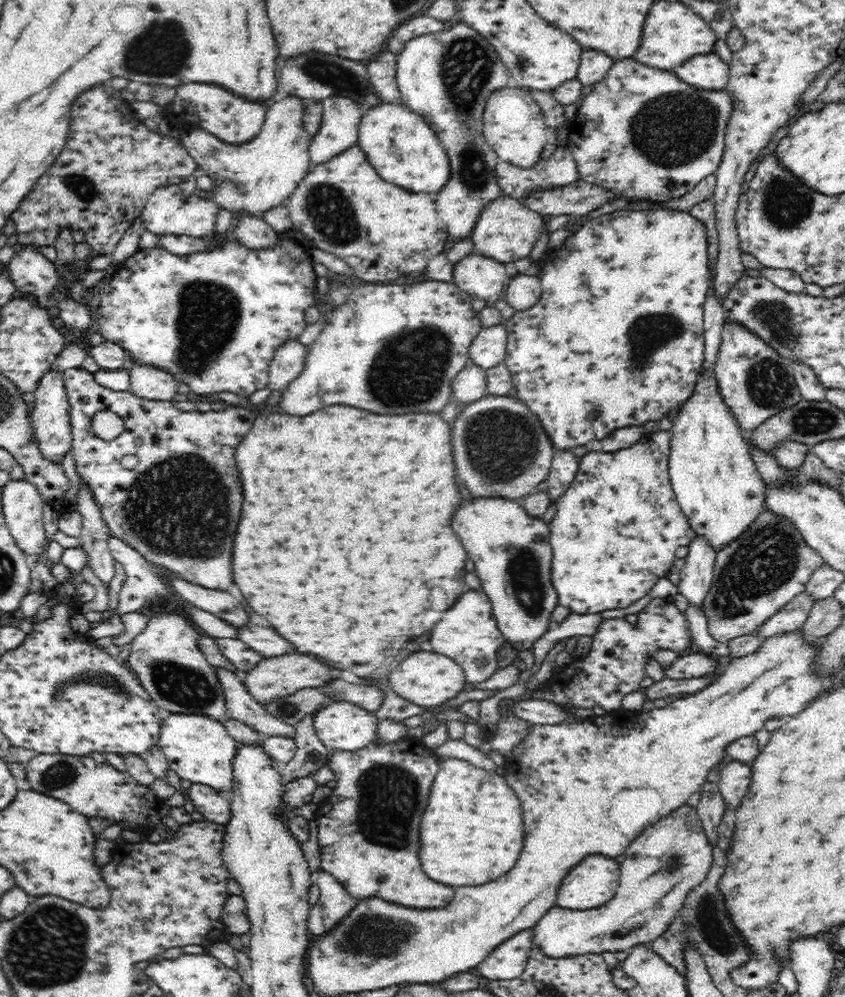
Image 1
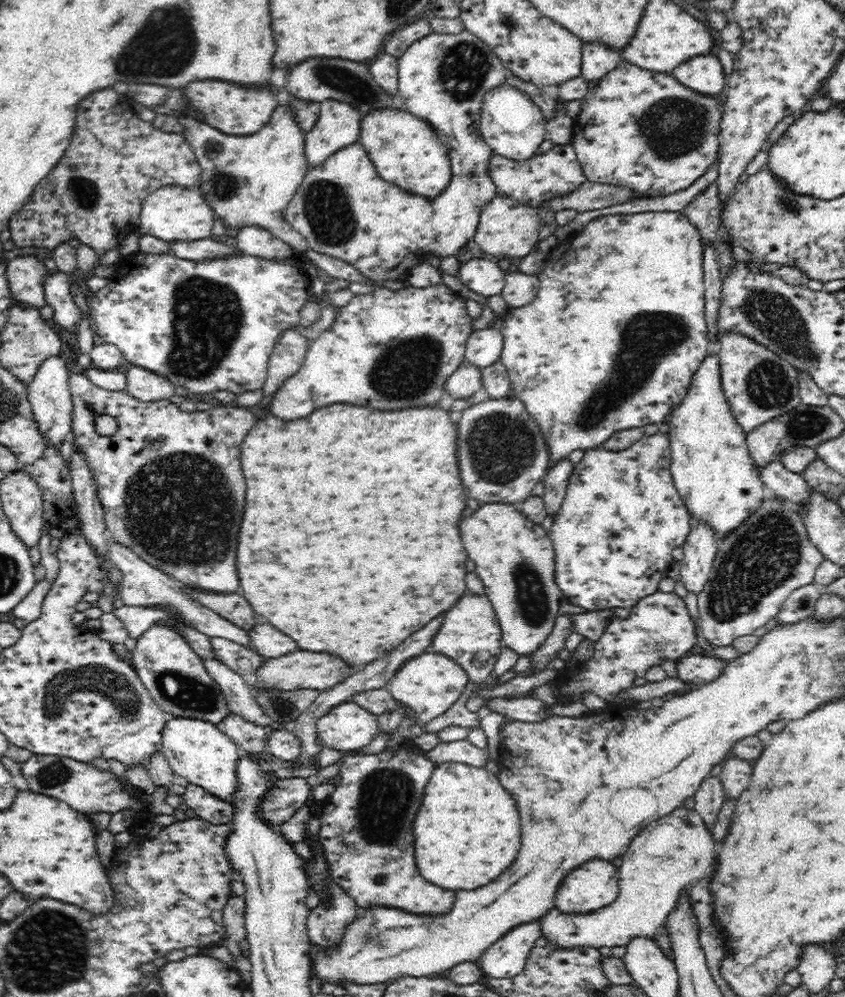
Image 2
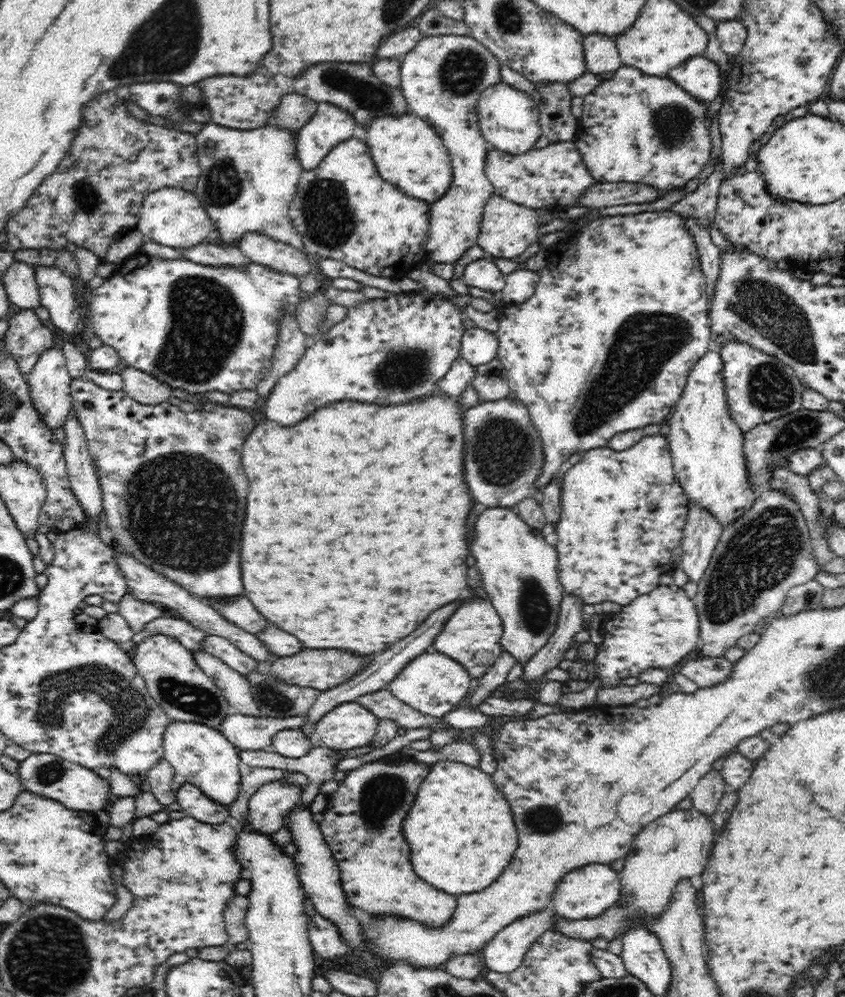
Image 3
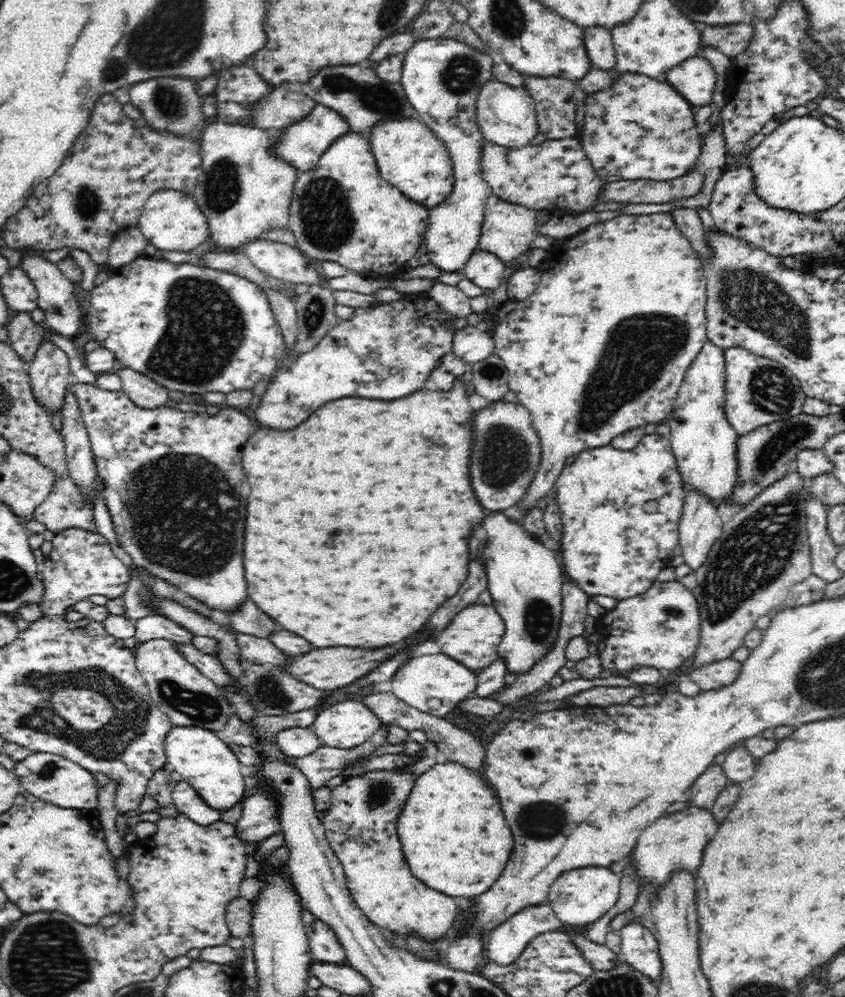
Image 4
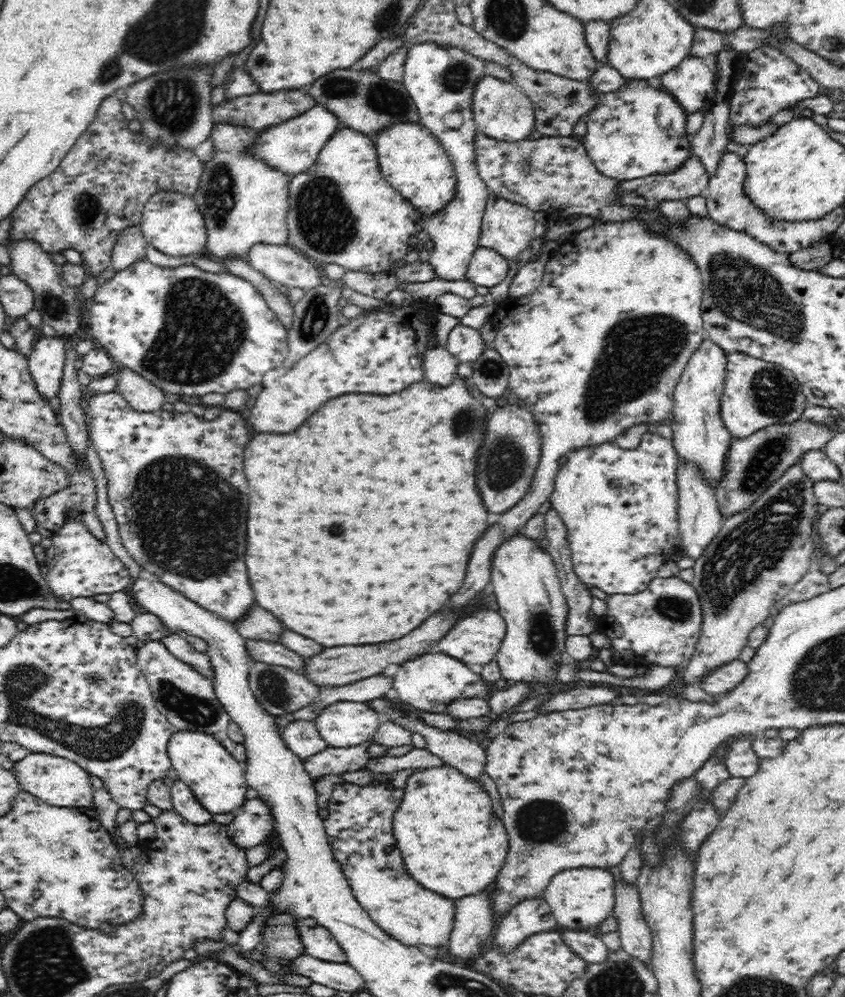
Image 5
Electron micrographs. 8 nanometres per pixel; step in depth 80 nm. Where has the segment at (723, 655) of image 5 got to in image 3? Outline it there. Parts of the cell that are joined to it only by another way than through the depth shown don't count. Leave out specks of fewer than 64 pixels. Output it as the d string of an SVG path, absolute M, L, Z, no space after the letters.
M761 489L746 514L723 527L709 567L697 584L693 603L699 618L702 654L709 658L723 657L728 648L737 647L737 641L742 636L759 630L762 622L774 617L773 614L782 608L791 588L814 579L818 574L818 566L808 523L800 507L782 491Z

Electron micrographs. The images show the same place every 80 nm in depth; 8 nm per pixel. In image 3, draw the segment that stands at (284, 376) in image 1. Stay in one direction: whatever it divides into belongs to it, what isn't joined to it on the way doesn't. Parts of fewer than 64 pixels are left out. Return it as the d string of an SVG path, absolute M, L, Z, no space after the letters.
M286 313L279 322L279 338L271 355L272 368L255 388L259 396L267 397L282 376L293 371L304 356L309 345L307 335L302 332L298 321Z

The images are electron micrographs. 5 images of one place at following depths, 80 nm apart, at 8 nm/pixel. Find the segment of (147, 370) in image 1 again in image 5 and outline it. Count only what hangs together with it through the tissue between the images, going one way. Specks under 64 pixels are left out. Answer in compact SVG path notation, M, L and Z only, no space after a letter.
M124 368L116 377L118 384L115 391L122 394L134 410L154 411L166 402L166 393L137 372Z

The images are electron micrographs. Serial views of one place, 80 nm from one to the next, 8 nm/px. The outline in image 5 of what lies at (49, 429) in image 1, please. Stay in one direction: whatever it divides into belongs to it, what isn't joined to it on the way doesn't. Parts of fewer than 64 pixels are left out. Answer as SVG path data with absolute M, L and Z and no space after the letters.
M44 337L35 342L33 351L30 356L27 356L29 371L34 379L36 390L46 401L59 396L65 376L65 341L65 338Z

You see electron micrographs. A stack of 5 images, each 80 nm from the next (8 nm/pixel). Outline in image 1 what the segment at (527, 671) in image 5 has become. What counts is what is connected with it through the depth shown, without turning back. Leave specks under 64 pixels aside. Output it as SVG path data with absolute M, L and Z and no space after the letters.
M474 498L460 504L452 516L452 528L460 536L468 558L474 562L474 572L482 582L482 590L490 599L498 628L505 639L518 650L530 650L546 632L550 614L558 606L558 597L550 578L552 547L549 541L549 523L528 514L514 498Z

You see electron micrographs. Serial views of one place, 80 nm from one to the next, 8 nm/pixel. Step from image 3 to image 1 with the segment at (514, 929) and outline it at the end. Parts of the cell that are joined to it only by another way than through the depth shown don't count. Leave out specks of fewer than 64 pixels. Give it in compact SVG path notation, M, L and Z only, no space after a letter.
M531 929L523 930L497 946L476 968L488 980L518 978L525 969L532 949Z

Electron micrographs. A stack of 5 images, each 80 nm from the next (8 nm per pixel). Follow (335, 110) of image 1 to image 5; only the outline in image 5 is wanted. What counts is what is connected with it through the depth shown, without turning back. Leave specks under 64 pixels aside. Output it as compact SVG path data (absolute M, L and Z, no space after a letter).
M316 104L300 116L259 131L259 137L253 144L253 154L278 171L290 176L298 175L307 172L316 163L319 152L340 128L343 126L338 117L325 106Z

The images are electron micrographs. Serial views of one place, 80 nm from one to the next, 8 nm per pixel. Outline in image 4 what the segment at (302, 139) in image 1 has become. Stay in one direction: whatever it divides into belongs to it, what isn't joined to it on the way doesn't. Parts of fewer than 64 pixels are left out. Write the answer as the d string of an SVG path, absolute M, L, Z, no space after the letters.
M217 121L206 125L197 139L203 151L202 175L192 196L208 218L213 248L241 250L246 242L256 238L296 247L289 208L299 172L292 164L275 156L279 133Z

